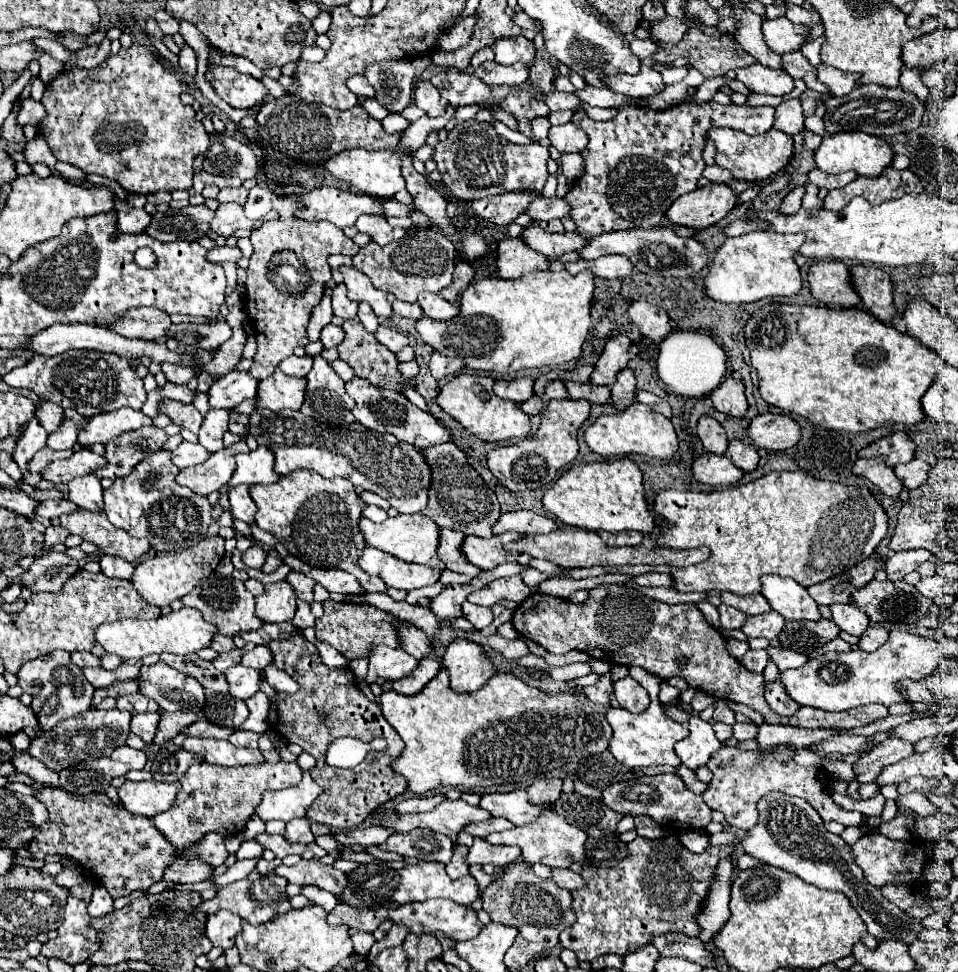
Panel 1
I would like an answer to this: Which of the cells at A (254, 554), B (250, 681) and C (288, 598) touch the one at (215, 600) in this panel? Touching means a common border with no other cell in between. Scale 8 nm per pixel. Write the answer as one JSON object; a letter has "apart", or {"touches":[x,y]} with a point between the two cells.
{"A":"apart","B":"apart","C":{"touches":[254,611]}}

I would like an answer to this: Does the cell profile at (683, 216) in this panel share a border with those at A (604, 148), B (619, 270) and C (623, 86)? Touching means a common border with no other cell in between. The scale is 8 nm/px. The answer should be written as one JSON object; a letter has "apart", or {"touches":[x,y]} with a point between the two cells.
{"A":{"touches":[677,198]},"B":"apart","C":"apart"}

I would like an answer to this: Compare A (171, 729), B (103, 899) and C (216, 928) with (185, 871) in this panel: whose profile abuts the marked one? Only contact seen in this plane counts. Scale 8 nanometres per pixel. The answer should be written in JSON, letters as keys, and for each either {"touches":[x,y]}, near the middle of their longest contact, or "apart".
{"A":"apart","B":"apart","C":"apart"}

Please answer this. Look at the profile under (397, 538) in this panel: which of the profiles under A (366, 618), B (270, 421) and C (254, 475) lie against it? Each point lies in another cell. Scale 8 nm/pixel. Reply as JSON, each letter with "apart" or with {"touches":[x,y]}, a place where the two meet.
{"A":"apart","B":{"touches":[409,513]},"C":"apart"}

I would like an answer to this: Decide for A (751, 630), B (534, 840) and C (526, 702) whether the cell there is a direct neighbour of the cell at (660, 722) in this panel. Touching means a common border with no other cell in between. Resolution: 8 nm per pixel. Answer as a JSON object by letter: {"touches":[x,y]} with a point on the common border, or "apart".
{"A":"apart","B":"apart","C":{"touches":[607,744]}}

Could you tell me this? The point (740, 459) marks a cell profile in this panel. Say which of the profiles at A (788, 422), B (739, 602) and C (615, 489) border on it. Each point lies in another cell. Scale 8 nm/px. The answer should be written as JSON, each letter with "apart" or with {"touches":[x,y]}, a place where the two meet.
{"A":{"touches":[751,442]},"B":"apart","C":"apart"}

